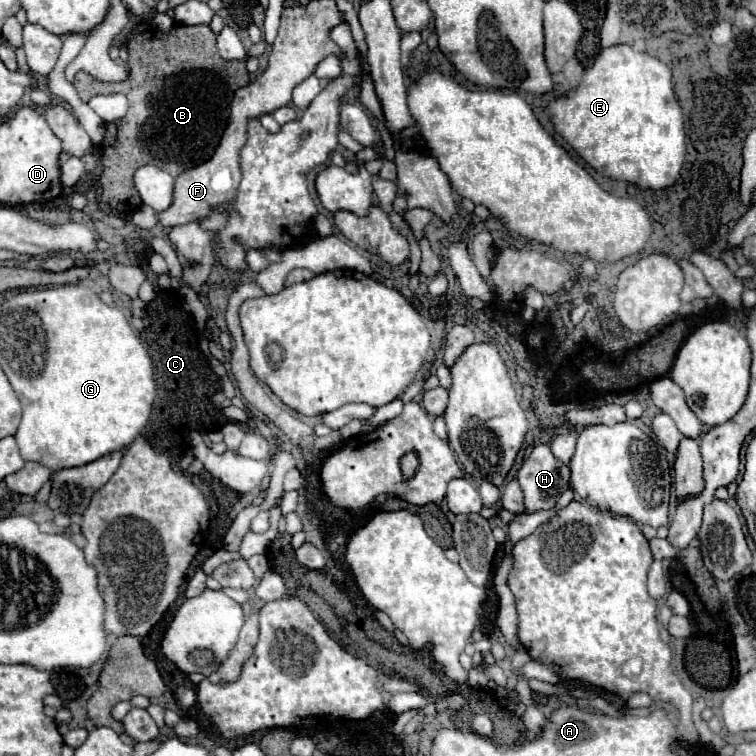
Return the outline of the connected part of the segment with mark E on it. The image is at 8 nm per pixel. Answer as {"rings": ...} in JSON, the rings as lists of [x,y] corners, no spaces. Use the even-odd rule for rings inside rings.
{"rings":[[[626,44],[604,48],[596,62],[584,72],[580,86],[568,92],[566,98],[550,102],[546,112],[550,114],[556,132],[602,176],[626,180],[640,188],[662,190],[672,186],[682,170],[686,156],[686,130],[684,112],[674,96],[672,70],[668,64],[646,52],[636,52]]]}

